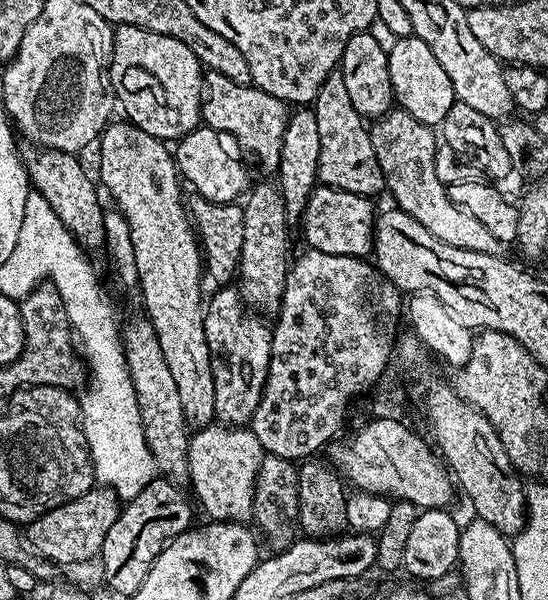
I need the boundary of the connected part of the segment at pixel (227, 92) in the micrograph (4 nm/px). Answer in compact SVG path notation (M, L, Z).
M208 71L204 77L204 89L202 92L202 119L215 131L223 131L229 140L236 139L237 148L245 147L253 151L260 158L260 163L266 170L275 172L280 166L280 150L282 149L282 137L290 114L289 104L282 102L278 97L270 97L270 93L260 90L255 85L243 87L226 77L222 77L216 71Z

